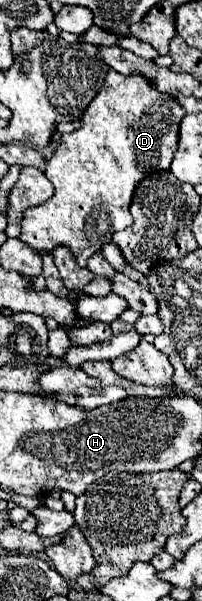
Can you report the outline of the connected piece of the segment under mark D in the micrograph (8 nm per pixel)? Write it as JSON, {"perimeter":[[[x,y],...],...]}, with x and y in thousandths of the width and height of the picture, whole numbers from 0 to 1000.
{"perimeter":[[[550,116],[520,126],[520,143],[490,156],[450,166],[421,190],[401,193],[401,210],[351,220],[312,223],[302,236],[233,270],[223,293],[272,313],[272,323],[243,336],[144,346],[104,366],[104,389],[94,396],[173,413],[183,419],[262,416],[282,406],[342,409],[381,429],[381,439],[421,446],[431,429],[480,419],[550,393],[589,383],[619,383],[658,373],[639,339],[658,336],[658,319],[678,306],[738,293],[738,286],[827,286],[876,253],[886,240],[886,206],[916,193],[916,180],[876,173],[876,166],[817,160],[817,153],[777,153],[757,140],[698,123],[599,126],[589,120]]]}

